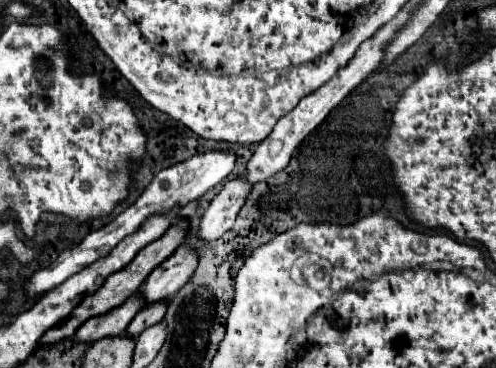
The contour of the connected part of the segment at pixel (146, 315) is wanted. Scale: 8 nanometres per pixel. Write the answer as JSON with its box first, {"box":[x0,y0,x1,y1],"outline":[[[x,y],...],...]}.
{"box":[125,301,167,339],"outline":[[[159,301],[159,303],[155,303],[155,305],[143,307],[143,309],[133,317],[133,321],[129,323],[129,327],[127,327],[125,333],[127,333],[131,339],[137,339],[137,337],[141,335],[141,331],[145,331],[147,327],[159,323],[159,321],[165,317],[165,307],[167,307],[167,301]]]}

